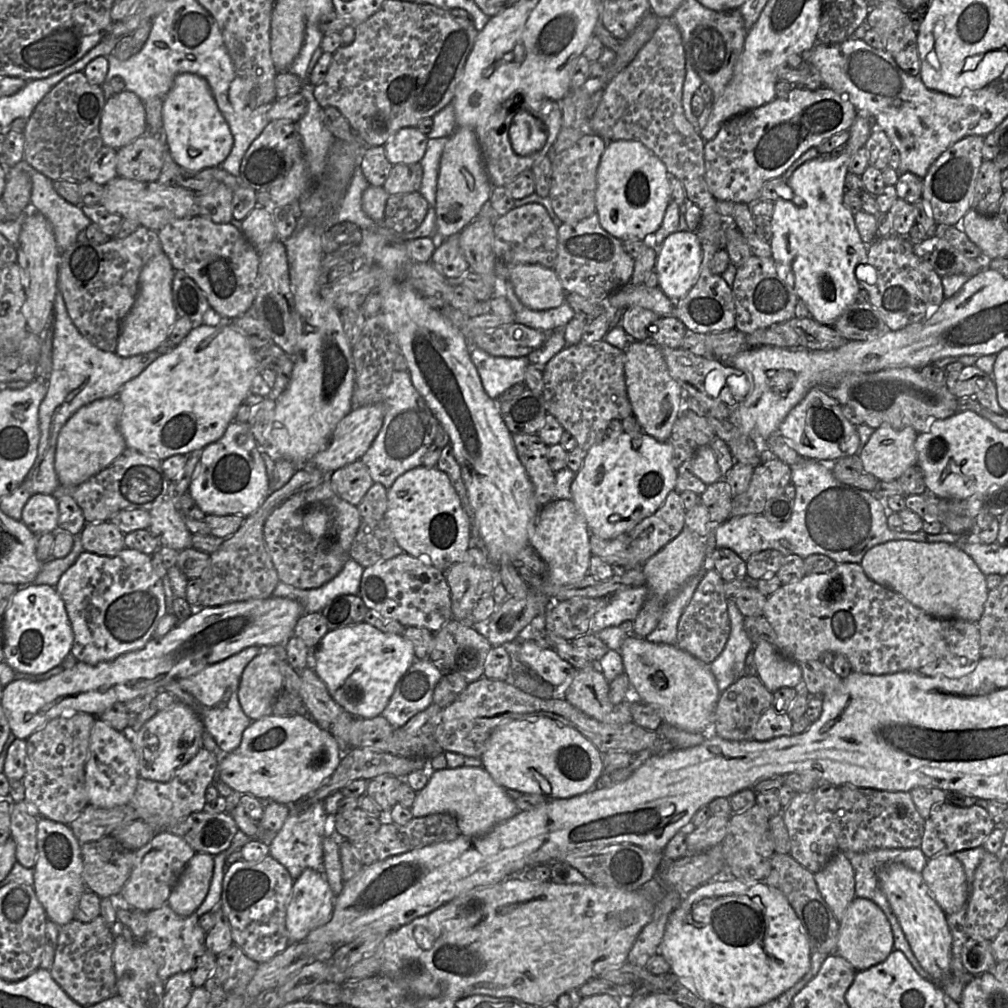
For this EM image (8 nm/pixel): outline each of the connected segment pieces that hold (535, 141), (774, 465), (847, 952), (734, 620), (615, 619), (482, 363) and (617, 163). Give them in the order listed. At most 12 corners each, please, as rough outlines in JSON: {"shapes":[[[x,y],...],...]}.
{"shapes":[[[519,108],[508,128],[511,147],[527,156],[543,147],[544,123]],[[776,458],[754,468],[732,497],[731,516],[763,514],[784,494],[791,466]],[[855,897],[839,922],[835,953],[856,971],[884,961],[890,924]],[[727,599],[730,634],[709,664],[720,692],[744,675],[754,646],[735,599]],[[645,585],[606,595],[589,632],[634,621],[648,596]],[[471,345],[470,358],[493,400],[523,383],[527,356],[497,357]],[[607,142],[595,212],[620,241],[660,227],[665,164],[642,143]]]}

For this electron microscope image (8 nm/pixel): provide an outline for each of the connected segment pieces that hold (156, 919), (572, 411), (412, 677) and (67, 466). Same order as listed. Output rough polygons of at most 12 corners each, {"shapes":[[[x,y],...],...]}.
{"shapes":[[[168,903],[116,917],[147,949],[164,982],[206,949],[195,912]],[[566,346],[543,368],[547,413],[586,452],[633,414],[625,351]],[[415,660],[381,715],[404,726],[433,703],[442,670]],[[118,397],[79,408],[61,428],[54,467],[77,486],[126,449]]]}

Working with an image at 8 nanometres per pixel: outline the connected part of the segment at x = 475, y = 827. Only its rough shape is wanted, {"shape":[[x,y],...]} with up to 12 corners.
{"shape":[[483,767],[432,771],[410,809],[485,835],[519,811]]}

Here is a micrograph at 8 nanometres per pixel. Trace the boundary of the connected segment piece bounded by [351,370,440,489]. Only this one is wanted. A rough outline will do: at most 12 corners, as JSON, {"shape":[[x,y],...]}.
{"shape":[[407,371],[353,409],[385,408],[360,460],[388,489],[421,465],[440,424]]}

